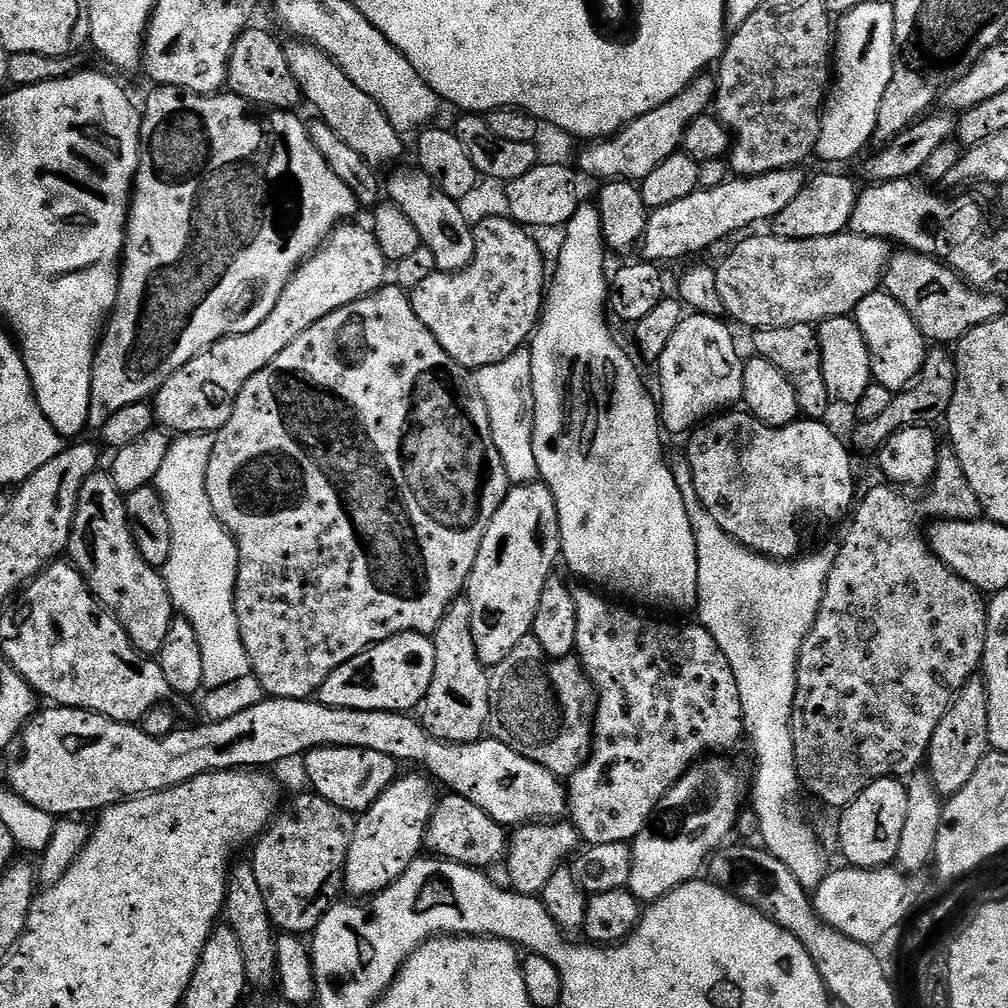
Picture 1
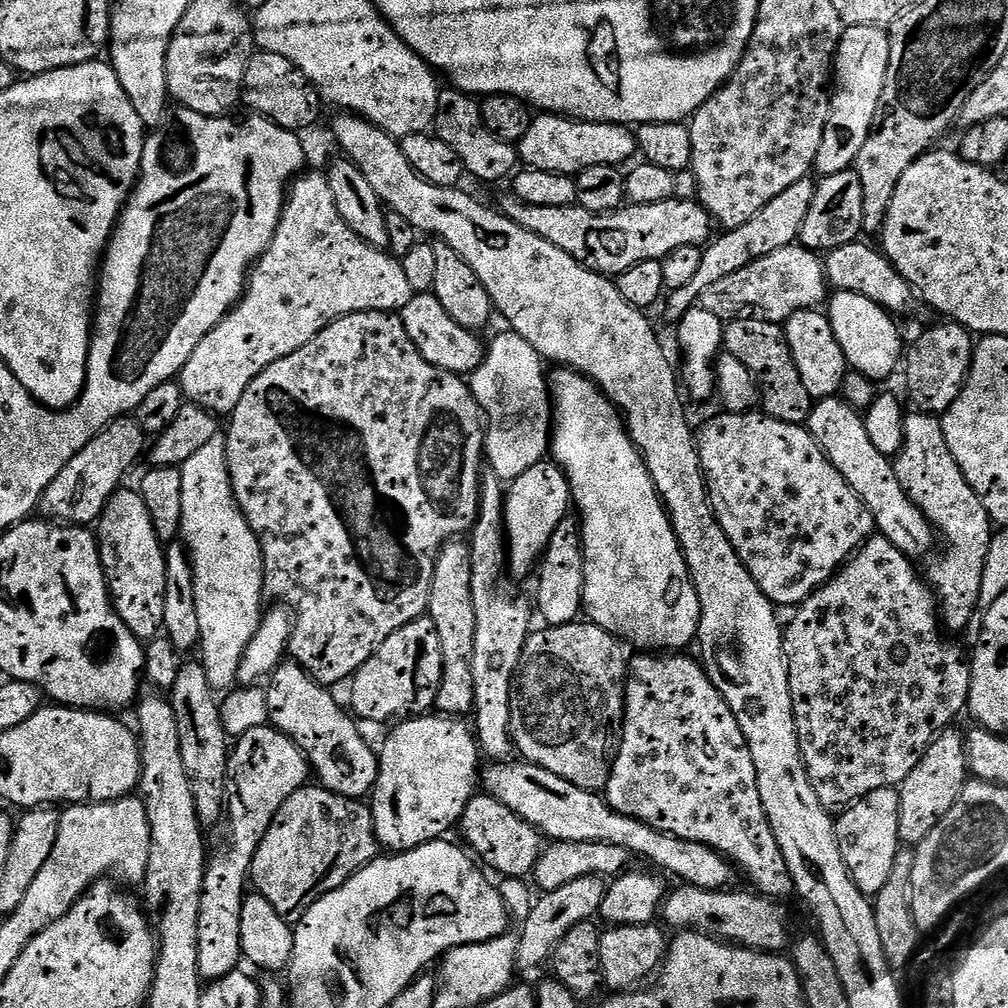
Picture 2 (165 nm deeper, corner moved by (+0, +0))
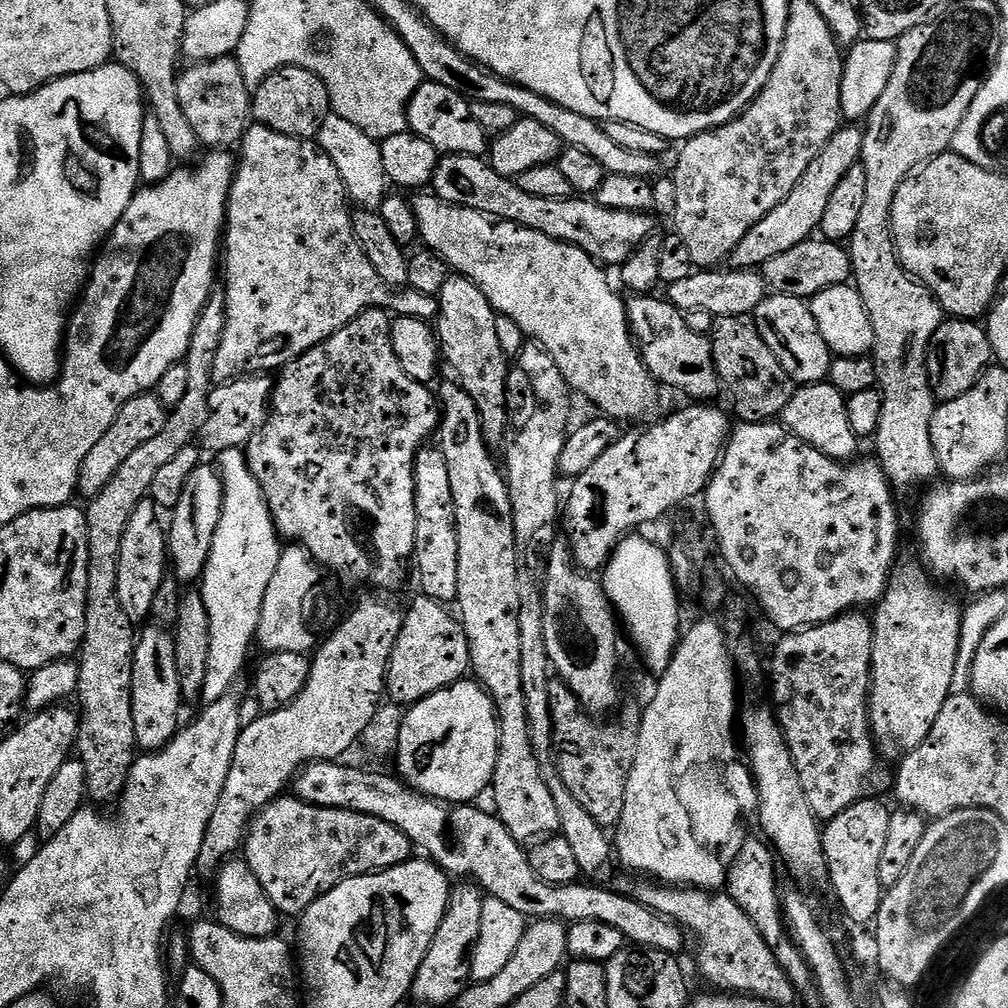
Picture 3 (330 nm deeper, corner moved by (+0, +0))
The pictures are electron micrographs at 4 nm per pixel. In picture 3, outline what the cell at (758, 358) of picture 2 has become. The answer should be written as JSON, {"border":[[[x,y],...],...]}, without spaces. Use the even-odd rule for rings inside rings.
{"border":[[[729,314],[715,321],[716,329],[710,332],[712,357],[716,373],[730,391],[736,395],[740,408],[752,418],[776,418],[783,413],[794,391],[794,382],[774,358],[770,346],[760,337],[755,319]]]}

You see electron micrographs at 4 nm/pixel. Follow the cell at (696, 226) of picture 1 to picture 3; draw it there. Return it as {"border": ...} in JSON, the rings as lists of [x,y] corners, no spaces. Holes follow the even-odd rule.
{"border":[[[444,154],[437,159],[436,173],[432,176],[431,191],[442,197],[446,202],[473,208],[479,212],[485,212],[488,216],[497,220],[509,220],[515,224],[526,226],[530,230],[538,230],[555,240],[562,240],[566,244],[572,244],[581,248],[585,254],[601,265],[616,264],[622,266],[632,257],[637,247],[646,242],[653,235],[652,216],[646,212],[627,212],[626,210],[610,210],[606,206],[597,204],[592,198],[569,198],[559,200],[558,198],[534,198],[534,194],[526,194],[516,184],[515,179],[498,174],[487,159],[479,156],[457,156],[455,154]]]}

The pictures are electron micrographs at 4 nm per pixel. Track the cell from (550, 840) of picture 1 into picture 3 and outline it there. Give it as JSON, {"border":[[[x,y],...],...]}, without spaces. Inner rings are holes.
{"border":[[[628,876],[617,878],[616,884],[614,883],[615,891],[642,902],[659,916],[675,920],[691,935],[693,932],[700,939],[700,972],[716,987],[713,989],[724,994],[769,1000],[774,1006],[792,1004],[796,998],[798,1000],[797,988],[781,966],[775,950],[748,917],[746,910],[742,910],[742,906],[738,906],[738,902],[734,902],[731,896],[703,888],[677,886],[651,878]]]}

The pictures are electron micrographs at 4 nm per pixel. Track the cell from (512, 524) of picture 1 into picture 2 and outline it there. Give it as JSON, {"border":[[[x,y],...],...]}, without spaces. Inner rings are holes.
{"border":[[[551,459],[538,461],[526,474],[511,481],[504,500],[504,530],[506,533],[506,564],[516,576],[524,576],[537,567],[538,561],[548,549],[550,538],[570,512],[572,487],[564,469]]]}

